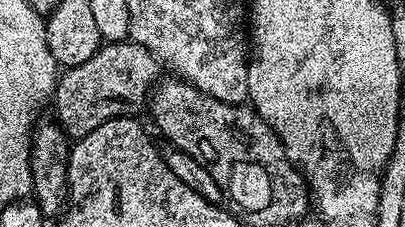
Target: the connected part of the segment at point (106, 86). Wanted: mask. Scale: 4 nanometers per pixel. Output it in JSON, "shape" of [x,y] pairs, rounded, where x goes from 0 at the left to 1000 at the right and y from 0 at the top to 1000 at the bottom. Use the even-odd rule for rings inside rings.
{"shape":[[[323,172],[252,194],[212,278],[168,291],[148,326],[131,405],[131,458],[141,471],[136,529],[160,573],[163,604],[188,612],[225,595],[235,559],[286,515],[346,502],[398,317],[402,291],[388,251]]]}

